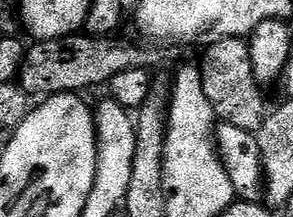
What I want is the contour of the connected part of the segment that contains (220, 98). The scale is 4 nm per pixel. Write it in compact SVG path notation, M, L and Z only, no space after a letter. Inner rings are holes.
M243 37L213 41L203 52L204 62L199 62L198 68L202 87L205 88L206 98L209 99L215 116L225 125L242 127L242 131L247 133L258 132L266 116L265 90L256 82L248 41Z

